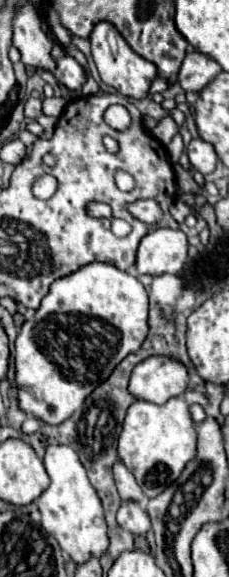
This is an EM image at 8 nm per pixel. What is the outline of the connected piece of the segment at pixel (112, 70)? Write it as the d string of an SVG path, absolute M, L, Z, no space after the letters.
M101 21L101 23L97 23L93 27L89 41L91 41L91 53L93 53L93 59L95 59L95 65L99 69L99 75L103 79L103 83L111 85L119 93L123 93L127 97L133 97L133 99L147 97L149 85L157 77L157 67L151 61L147 61L141 55L137 55L127 45L127 41L121 37L121 33L107 21Z

